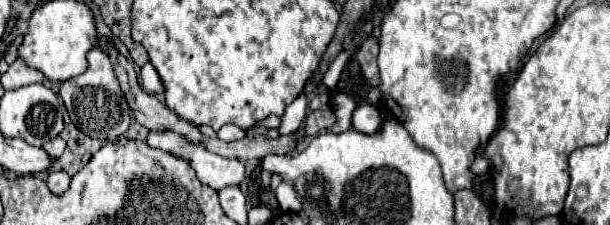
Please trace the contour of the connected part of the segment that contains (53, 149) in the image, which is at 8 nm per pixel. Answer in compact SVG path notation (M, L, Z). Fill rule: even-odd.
M54 137L54 139L50 139L48 143L44 143L42 149L44 149L52 159L58 159L58 157L62 155L62 151L66 149L66 141L64 141L62 137Z

